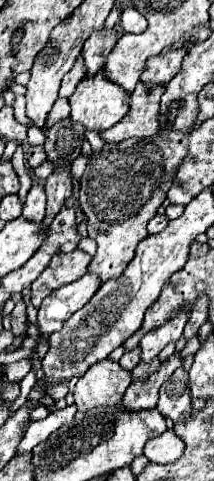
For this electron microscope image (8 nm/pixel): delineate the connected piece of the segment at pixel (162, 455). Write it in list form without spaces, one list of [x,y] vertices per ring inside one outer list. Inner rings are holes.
[[[172,430],[152,438],[144,446],[144,456],[156,464],[170,464],[170,462],[178,460],[182,456],[182,452],[184,452],[184,442]]]

